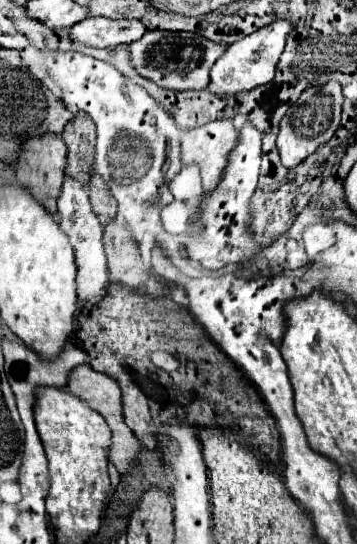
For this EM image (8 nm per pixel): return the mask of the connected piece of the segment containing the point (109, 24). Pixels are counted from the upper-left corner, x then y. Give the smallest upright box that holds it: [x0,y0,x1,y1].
[69,17,145,47]

